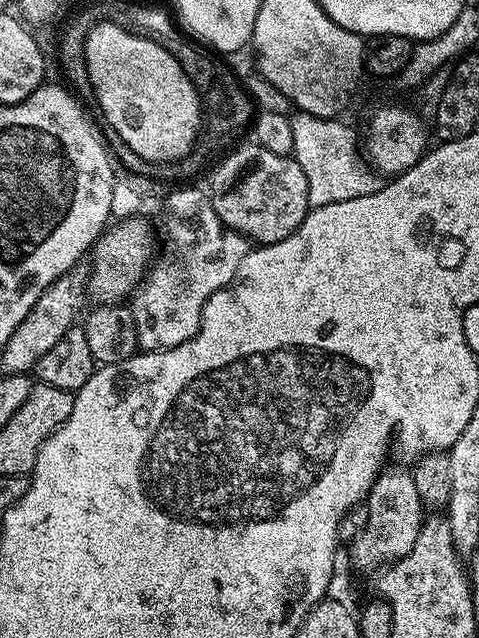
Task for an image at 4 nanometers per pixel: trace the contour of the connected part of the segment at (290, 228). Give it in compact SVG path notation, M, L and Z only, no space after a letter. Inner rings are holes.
M255 142L247 143L238 145L217 166L220 181L210 192L212 208L226 227L257 245L282 242L302 226L309 214L306 174L291 155L274 154Z

